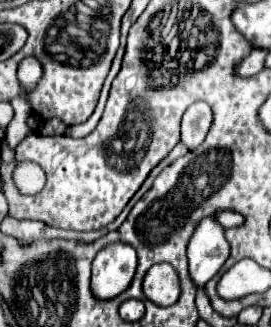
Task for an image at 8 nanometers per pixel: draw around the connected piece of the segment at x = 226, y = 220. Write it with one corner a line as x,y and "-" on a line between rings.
217,212
217,220
225,228
237,228
245,222
245,218
239,212

